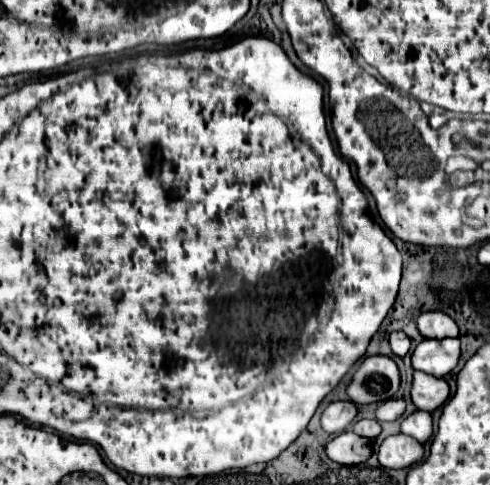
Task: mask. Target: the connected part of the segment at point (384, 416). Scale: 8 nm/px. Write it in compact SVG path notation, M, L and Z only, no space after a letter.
M391 399L391 401L381 403L375 409L375 417L377 417L377 421L395 421L403 415L403 411L405 411L405 401L403 399Z

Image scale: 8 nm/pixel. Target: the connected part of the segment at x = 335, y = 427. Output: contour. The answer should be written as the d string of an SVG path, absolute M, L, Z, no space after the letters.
M333 401L325 407L321 415L321 427L327 433L339 435L343 433L357 417L357 407L351 401Z

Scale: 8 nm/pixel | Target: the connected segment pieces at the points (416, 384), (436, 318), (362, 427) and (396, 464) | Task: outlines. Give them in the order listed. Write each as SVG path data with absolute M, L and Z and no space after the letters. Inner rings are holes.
M423 371L413 373L411 401L421 411L435 411L449 399L449 383L441 377L433 377Z
M441 311L421 313L417 317L417 329L425 339L443 339L443 337L457 337L459 335L457 323Z
M361 419L357 423L353 423L351 427L357 435L361 437L369 437L369 439L375 439L379 433L381 433L381 425L377 421L371 421L371 419Z
M397 433L387 437L379 447L379 463L387 469L405 469L421 461L423 445L409 435Z

